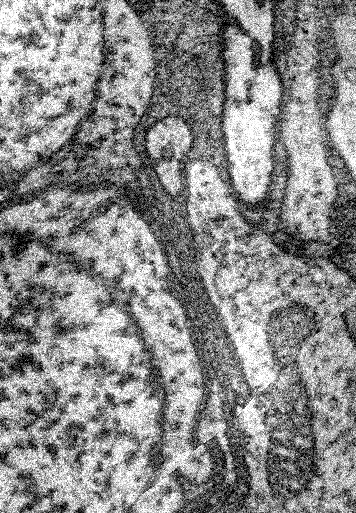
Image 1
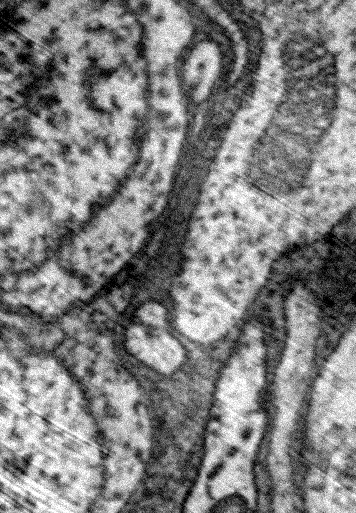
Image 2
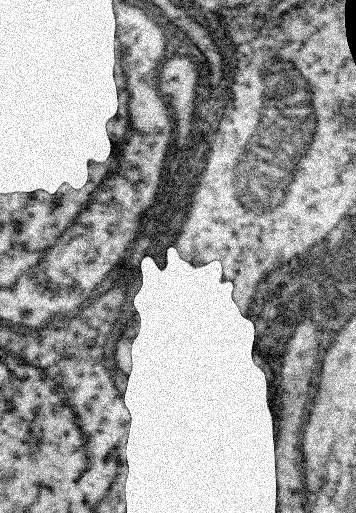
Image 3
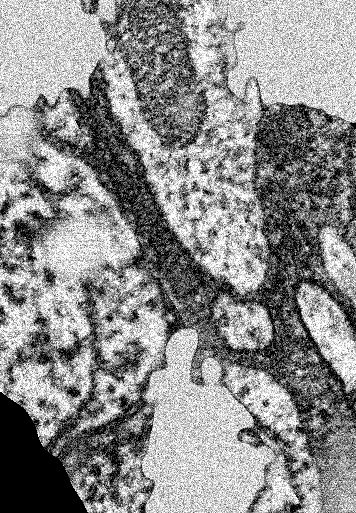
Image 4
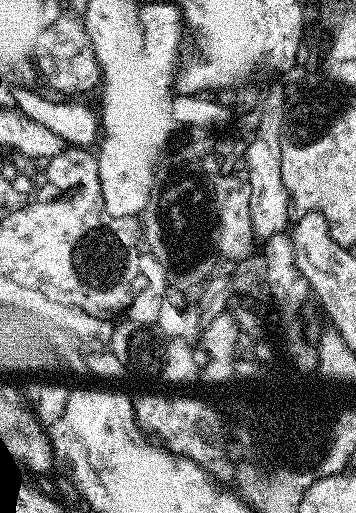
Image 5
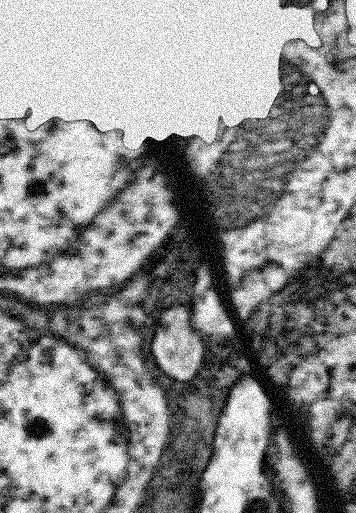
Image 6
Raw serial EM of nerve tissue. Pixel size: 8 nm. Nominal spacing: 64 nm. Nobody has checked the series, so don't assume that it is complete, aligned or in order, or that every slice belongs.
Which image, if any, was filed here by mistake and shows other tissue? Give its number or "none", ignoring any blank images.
5

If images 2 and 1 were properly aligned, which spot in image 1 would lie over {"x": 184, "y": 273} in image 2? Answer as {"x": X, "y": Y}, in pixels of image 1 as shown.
{"x": 195, "y": 233}

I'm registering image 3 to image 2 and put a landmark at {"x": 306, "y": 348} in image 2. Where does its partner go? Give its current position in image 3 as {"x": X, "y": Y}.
{"x": 313, "y": 322}

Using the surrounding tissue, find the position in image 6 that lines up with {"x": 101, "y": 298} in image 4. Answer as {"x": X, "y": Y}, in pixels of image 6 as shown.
{"x": 132, "y": 195}

